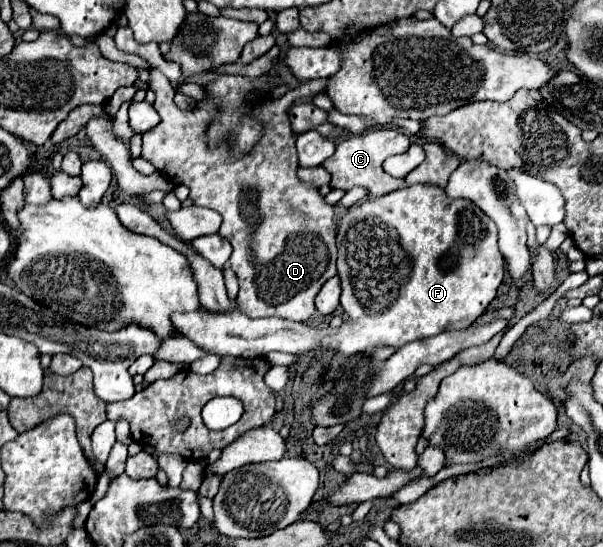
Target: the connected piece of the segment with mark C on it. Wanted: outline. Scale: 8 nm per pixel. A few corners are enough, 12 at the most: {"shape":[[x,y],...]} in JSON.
{"shape":[[395,127],[369,129],[337,143],[323,163],[331,187],[369,189],[405,187],[381,163],[407,151]]}

